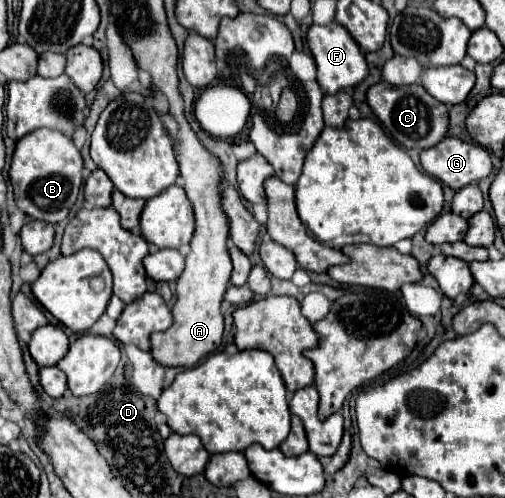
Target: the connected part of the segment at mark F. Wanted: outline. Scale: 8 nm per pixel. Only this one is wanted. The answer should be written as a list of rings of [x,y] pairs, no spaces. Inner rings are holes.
[[[330,22],[326,26],[312,24],[308,28],[306,40],[308,40],[310,52],[316,60],[318,84],[322,86],[322,90],[326,94],[334,94],[338,90],[350,90],[350,88],[358,86],[368,76],[368,64],[364,60],[364,54],[360,52],[354,38],[346,32],[346,28],[342,28],[338,22]]]

